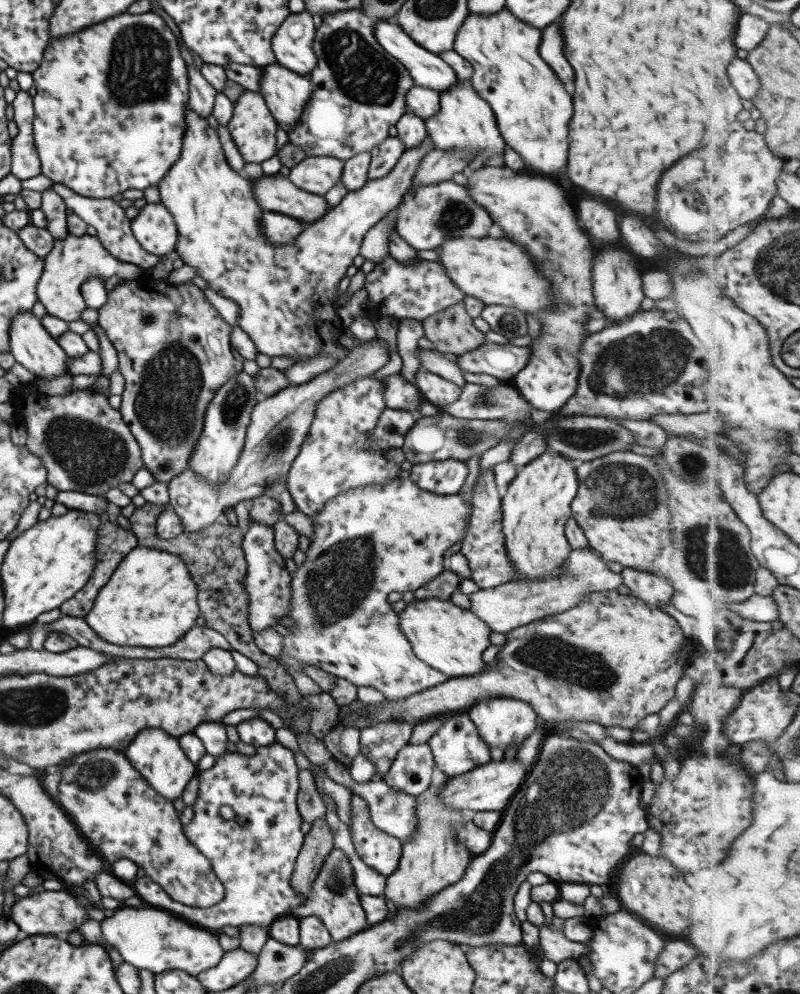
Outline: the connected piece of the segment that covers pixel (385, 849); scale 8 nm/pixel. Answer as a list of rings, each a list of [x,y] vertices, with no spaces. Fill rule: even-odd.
[[[352,796],[350,802],[351,838],[355,851],[366,863],[382,876],[390,876],[397,868],[403,851],[402,841],[382,832],[370,820],[368,802],[361,796]]]

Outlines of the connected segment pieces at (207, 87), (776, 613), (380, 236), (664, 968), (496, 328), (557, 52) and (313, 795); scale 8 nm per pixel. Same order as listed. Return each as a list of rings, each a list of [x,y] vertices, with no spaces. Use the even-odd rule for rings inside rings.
[[[195,65],[187,66],[189,84],[189,108],[200,118],[208,118],[213,114],[213,106],[217,90],[202,76],[201,70]]]
[[[756,594],[743,603],[728,603],[727,610],[736,611],[748,620],[756,622],[772,622],[780,619],[780,604],[773,596]]]
[[[398,207],[392,209],[388,215],[384,215],[370,231],[366,232],[360,245],[360,256],[364,256],[365,260],[372,260],[376,265],[390,255],[388,244],[390,244],[391,233],[397,226],[396,212]]]
[[[683,937],[668,940],[664,945],[664,951],[660,953],[660,958],[656,959],[654,978],[666,978],[678,969],[690,966],[698,954],[698,950]]]
[[[486,305],[481,316],[494,332],[506,336],[509,340],[528,334],[526,316],[521,310],[502,305]]]
[[[560,20],[544,28],[542,32],[542,44],[540,44],[540,56],[544,62],[550,64],[550,68],[564,80],[566,90],[574,90],[574,72],[564,56],[564,34],[560,28]]]
[[[299,770],[298,775],[298,810],[304,822],[326,818],[326,802],[320,798],[314,783],[314,776],[309,770]]]

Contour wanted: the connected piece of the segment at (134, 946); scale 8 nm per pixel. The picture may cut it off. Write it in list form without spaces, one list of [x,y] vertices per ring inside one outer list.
[[[121,905],[101,922],[102,936],[118,950],[120,956],[139,970],[149,970],[157,975],[164,971],[184,971],[190,976],[216,966],[224,957],[218,934],[186,926],[166,912],[154,907],[127,907]]]

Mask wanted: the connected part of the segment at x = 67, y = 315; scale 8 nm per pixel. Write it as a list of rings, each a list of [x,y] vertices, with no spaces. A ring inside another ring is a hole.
[[[73,236],[65,237],[62,241],[56,241],[52,250],[43,258],[44,271],[40,275],[40,282],[36,283],[37,301],[41,302],[47,314],[56,316],[64,322],[80,320],[82,312],[89,308],[83,300],[80,286],[96,276],[102,280],[118,276],[125,280],[134,280],[144,274],[145,270],[135,264],[114,258],[94,236]]]

